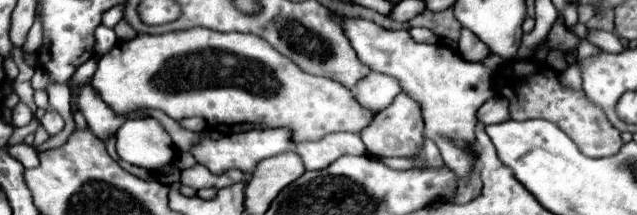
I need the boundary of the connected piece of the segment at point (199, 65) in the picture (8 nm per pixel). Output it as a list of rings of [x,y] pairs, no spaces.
[[[188,29],[162,35],[140,33],[130,41],[116,43],[114,49],[102,55],[92,81],[94,89],[106,97],[106,103],[122,115],[130,115],[138,107],[160,109],[176,121],[184,117],[202,117],[208,129],[222,133],[242,123],[252,127],[288,127],[294,133],[294,143],[316,141],[334,131],[362,131],[374,117],[374,113],[362,109],[354,101],[352,91],[344,85],[298,69],[298,65],[282,57],[266,41],[246,33],[214,33],[210,29]]]

